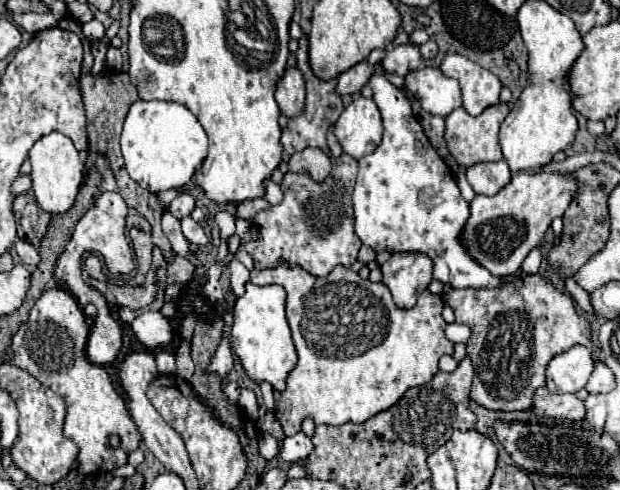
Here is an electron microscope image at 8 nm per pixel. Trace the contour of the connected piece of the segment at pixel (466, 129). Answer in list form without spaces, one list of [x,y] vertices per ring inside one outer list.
[[[494,104],[490,108],[486,108],[480,116],[470,116],[464,108],[456,108],[450,116],[446,116],[446,144],[450,154],[456,158],[456,162],[460,166],[472,166],[478,162],[496,162],[502,158],[500,152],[500,144],[498,144],[498,128],[504,122],[504,118],[508,116],[510,108],[506,104]]]

